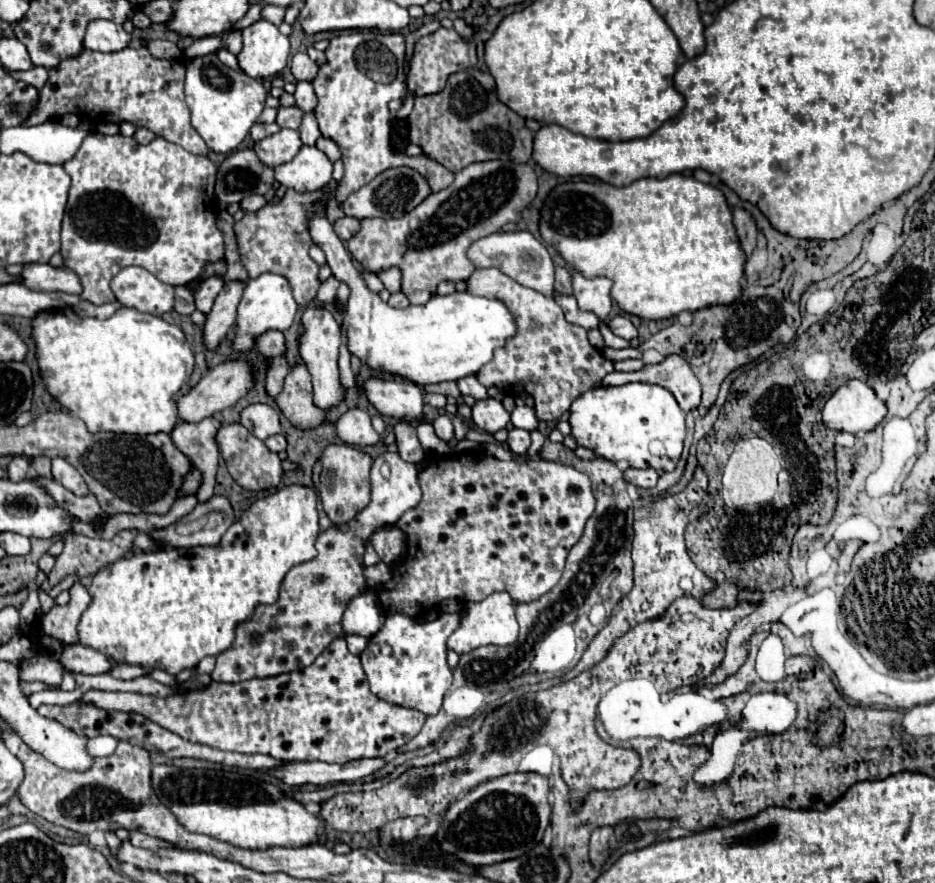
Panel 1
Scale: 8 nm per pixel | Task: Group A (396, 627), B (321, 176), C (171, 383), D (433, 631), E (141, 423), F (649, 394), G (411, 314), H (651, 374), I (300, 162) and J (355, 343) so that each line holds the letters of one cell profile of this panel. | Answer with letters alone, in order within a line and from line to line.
A D
B I
C E
F
G J
H

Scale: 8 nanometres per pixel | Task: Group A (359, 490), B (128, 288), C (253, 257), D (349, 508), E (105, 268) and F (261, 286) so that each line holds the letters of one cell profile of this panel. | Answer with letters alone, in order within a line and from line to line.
A D
B
C
E
F

